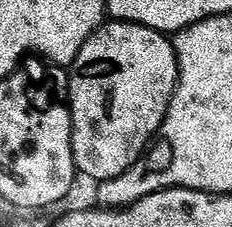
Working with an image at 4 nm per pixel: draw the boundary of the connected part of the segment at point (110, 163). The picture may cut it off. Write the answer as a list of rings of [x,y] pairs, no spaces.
[[[117,21],[103,22],[102,26],[95,31],[92,37],[80,49],[80,53],[74,58],[72,66],[69,68],[70,87],[68,86],[68,102],[70,104],[70,118],[74,121],[74,132],[72,133],[72,149],[74,150],[74,166],[79,172],[82,171],[93,181],[103,179],[115,179],[123,175],[133,163],[137,163],[146,154],[151,146],[152,140],[161,132],[162,122],[166,119],[166,114],[170,108],[170,102],[174,96],[174,91],[178,88],[178,54],[174,51],[173,42],[163,32],[156,29],[148,29],[144,25],[135,23],[119,23]]]

